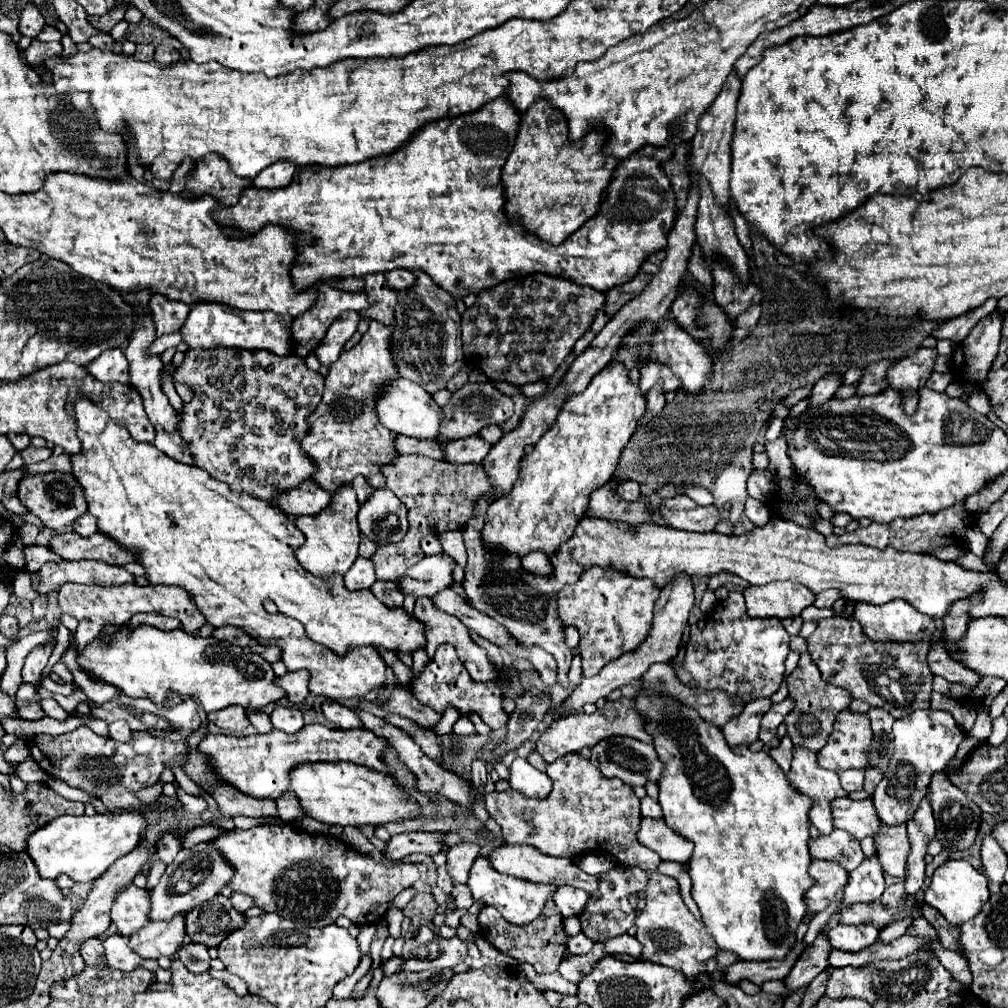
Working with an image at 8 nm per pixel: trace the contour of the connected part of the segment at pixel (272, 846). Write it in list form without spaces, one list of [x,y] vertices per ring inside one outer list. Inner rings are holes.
[[[264,824],[250,830],[232,830],[232,832],[220,834],[218,838],[210,842],[212,846],[220,848],[224,860],[230,860],[234,868],[234,876],[228,882],[232,890],[254,898],[254,904],[262,908],[264,912],[276,912],[284,918],[290,918],[298,926],[322,928],[332,924],[338,916],[346,916],[358,926],[376,924],[388,912],[388,904],[402,890],[410,888],[420,878],[418,868],[414,864],[402,862],[396,866],[384,866],[382,862],[376,862],[372,856],[352,850],[340,838],[334,838],[330,834],[314,836],[290,824],[286,826]]]

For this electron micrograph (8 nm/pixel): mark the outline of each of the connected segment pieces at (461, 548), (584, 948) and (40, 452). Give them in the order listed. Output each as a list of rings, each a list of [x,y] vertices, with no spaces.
[[[461,530],[443,532],[438,534],[438,539],[445,553],[450,555],[460,566],[465,568],[467,553]]]
[[[578,932],[576,936],[568,936],[568,944],[566,946],[568,946],[570,954],[588,954],[592,950],[594,942],[588,936],[584,936],[582,932]]]
[[[28,446],[24,450],[18,452],[24,460],[24,464],[32,464],[32,462],[42,462],[46,460],[48,456],[52,456],[52,452],[48,448],[36,448],[36,446]]]

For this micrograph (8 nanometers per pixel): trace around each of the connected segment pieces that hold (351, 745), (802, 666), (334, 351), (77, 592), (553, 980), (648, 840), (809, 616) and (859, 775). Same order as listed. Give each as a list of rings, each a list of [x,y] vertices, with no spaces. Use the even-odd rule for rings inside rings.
[[[306,724],[296,734],[286,734],[280,730],[242,738],[232,734],[208,734],[202,738],[196,750],[210,760],[210,766],[220,780],[232,784],[248,796],[276,800],[278,796],[290,792],[290,770],[300,762],[352,762],[386,772],[388,766],[382,762],[382,750],[386,746],[388,742],[370,730],[332,730],[324,724]]]
[[[802,654],[800,656],[800,662],[798,662],[798,668],[786,678],[788,682],[788,690],[790,690],[790,696],[796,700],[796,706],[794,710],[790,712],[790,716],[786,716],[786,728],[788,728],[788,734],[794,742],[794,746],[804,746],[804,748],[810,748],[810,750],[820,750],[824,748],[830,732],[832,732],[832,724],[834,724],[834,718],[838,712],[842,712],[844,708],[848,708],[848,704],[852,702],[852,696],[844,690],[844,688],[838,688],[838,686],[832,686],[828,684],[826,680],[822,680],[820,676],[820,670],[814,666],[814,662],[810,660],[808,654]],[[800,712],[810,712],[818,718],[820,722],[820,730],[812,736],[802,736],[802,732],[798,730],[798,724],[800,724]]]
[[[344,312],[344,316],[334,320],[334,324],[328,328],[326,336],[322,338],[322,342],[318,344],[318,348],[314,352],[322,366],[330,366],[330,364],[334,364],[338,360],[344,344],[356,332],[358,322],[360,322],[358,312]]]
[[[64,584],[58,592],[58,604],[62,612],[74,616],[78,620],[78,644],[86,646],[92,642],[104,626],[108,624],[128,624],[134,614],[140,612],[156,612],[162,616],[174,616],[180,620],[180,628],[184,632],[198,632],[198,628],[206,622],[200,616],[194,600],[188,596],[184,588],[178,586],[136,586],[136,584],[122,584],[122,586],[84,586],[84,584]]]
[[[526,964],[522,966],[522,970],[524,970],[524,974],[528,974],[528,980],[530,980],[530,982],[536,982],[536,988],[550,988],[550,990],[556,990],[556,992],[560,992],[560,994],[574,994],[574,992],[576,992],[576,984],[564,980],[558,972],[538,976],[538,974],[532,970],[532,966],[526,966]]]
[[[642,818],[638,840],[640,844],[654,850],[662,860],[674,860],[680,864],[690,860],[694,848],[690,840],[684,840],[684,836],[676,836],[676,832],[672,832],[672,828],[668,828],[662,820]]]
[[[810,606],[808,610],[804,610],[802,612],[802,620],[804,622],[808,622],[808,620],[820,620],[820,618],[836,618],[838,614],[830,608],[830,610],[820,610],[820,608],[814,608],[814,606]]]
[[[864,770],[840,772],[840,782],[842,782],[842,786],[844,786],[844,790],[848,794],[856,792],[856,790],[862,790],[862,786],[864,786]]]

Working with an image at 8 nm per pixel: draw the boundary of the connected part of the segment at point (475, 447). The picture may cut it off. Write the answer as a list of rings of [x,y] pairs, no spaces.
[[[472,436],[466,440],[454,440],[444,446],[444,462],[480,464],[490,448],[492,448],[492,444],[488,444],[480,436]]]

